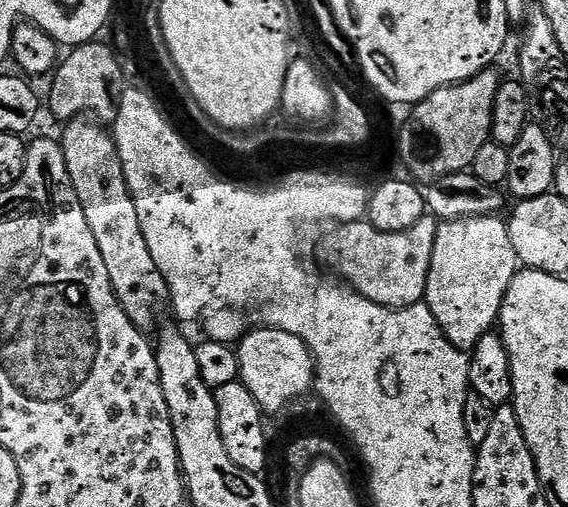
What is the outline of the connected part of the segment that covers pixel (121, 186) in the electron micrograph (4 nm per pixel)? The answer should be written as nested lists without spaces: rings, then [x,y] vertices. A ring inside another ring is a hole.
[[[89,118],[70,120],[64,125],[65,133],[59,136],[63,158],[67,164],[67,174],[73,192],[83,206],[83,218],[87,218],[87,226],[91,226],[91,234],[95,234],[95,246],[99,246],[99,254],[103,254],[103,263],[107,266],[107,278],[111,278],[111,286],[117,295],[117,303],[127,314],[127,318],[141,332],[148,333],[149,327],[157,320],[157,311],[169,298],[163,274],[155,266],[151,252],[147,250],[147,240],[143,238],[143,230],[139,226],[139,214],[135,214],[135,202],[129,193],[127,178],[123,174],[123,162],[119,158],[117,143],[108,131],[105,132],[100,123]]]

